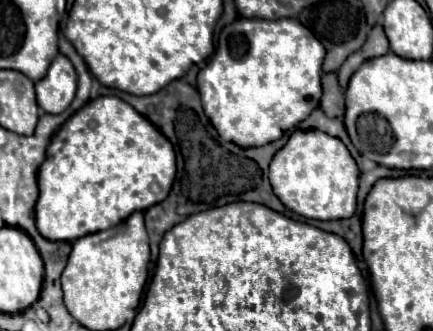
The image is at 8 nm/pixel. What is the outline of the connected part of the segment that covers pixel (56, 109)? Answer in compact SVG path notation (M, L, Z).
M58 54L48 68L48 74L36 82L38 106L48 114L64 112L76 94L76 70L72 62Z

